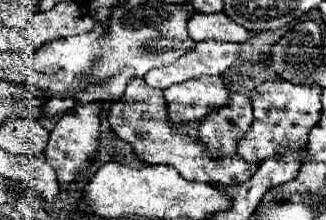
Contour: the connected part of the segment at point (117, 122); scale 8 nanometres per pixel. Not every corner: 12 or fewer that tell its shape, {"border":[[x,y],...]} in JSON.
{"border":[[132,79],[108,123],[132,155],[190,181],[238,185],[258,165],[170,125],[162,91]]}

